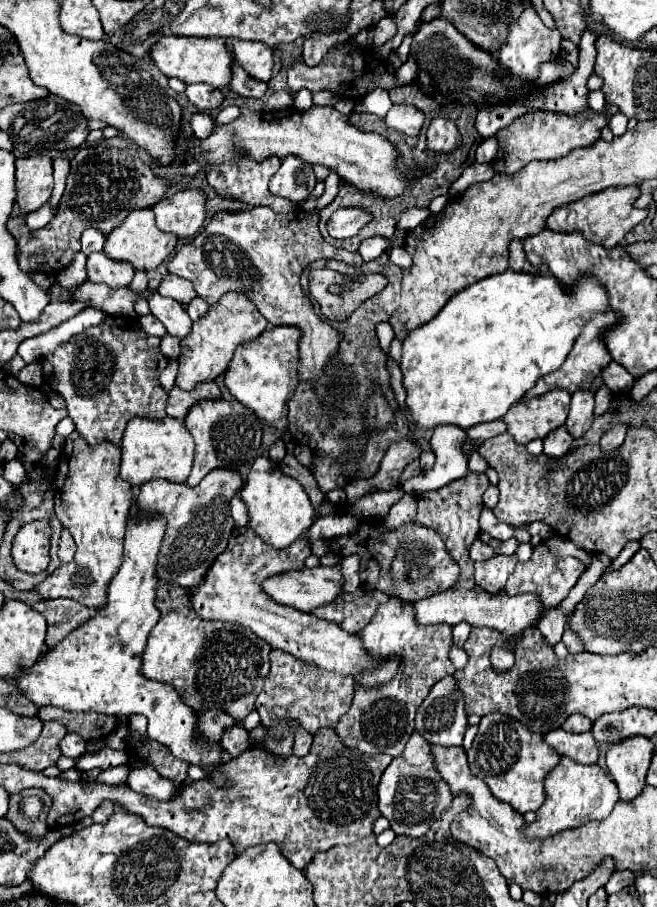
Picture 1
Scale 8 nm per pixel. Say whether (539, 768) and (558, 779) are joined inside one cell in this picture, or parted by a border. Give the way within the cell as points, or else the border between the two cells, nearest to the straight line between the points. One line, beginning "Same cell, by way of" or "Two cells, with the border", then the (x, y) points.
Two cells, with the border (537, 813), (537, 810), (541, 808), (546, 800), (545, 778), (549, 775), (549, 772), (553, 771), (553, 768), (557, 767), (562, 757)

